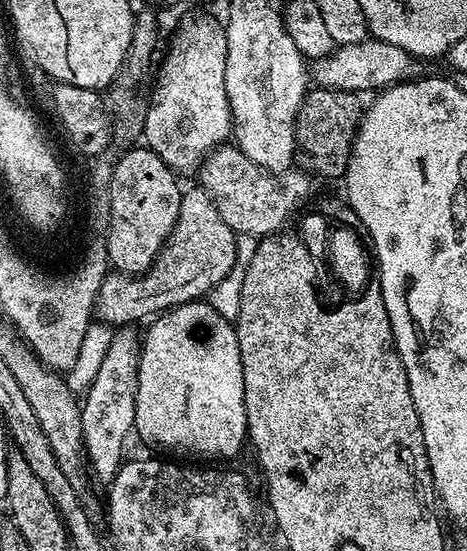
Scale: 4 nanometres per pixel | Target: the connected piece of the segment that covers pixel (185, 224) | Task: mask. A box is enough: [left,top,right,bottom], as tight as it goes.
[93,186,238,326]

